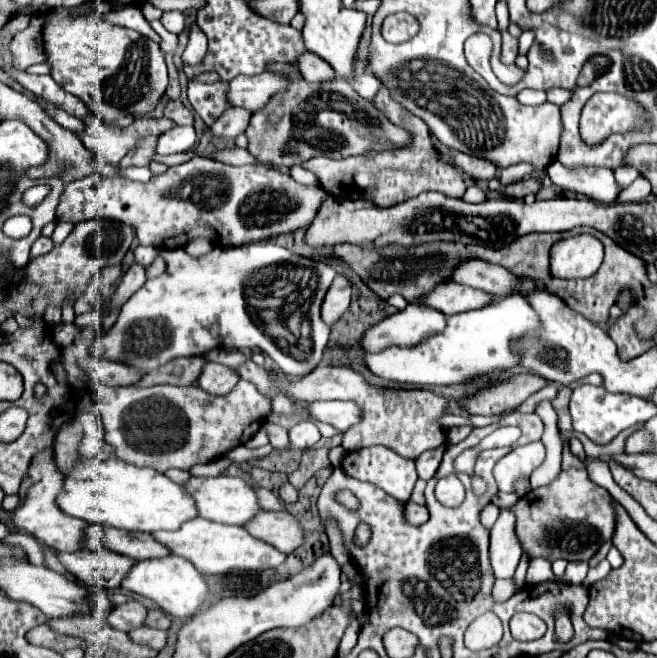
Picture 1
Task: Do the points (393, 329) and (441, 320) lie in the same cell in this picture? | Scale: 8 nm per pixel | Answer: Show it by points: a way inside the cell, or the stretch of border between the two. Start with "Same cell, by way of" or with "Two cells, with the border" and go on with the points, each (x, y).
Same cell, by way of (408, 325)

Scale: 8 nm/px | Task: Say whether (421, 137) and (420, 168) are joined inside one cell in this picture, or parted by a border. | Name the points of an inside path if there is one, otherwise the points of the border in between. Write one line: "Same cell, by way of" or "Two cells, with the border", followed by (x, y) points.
Same cell, by way of (417, 153)

